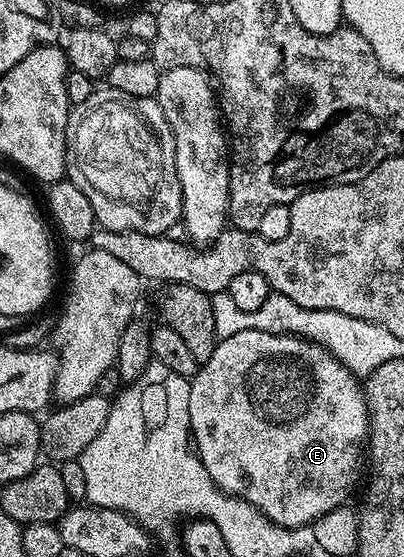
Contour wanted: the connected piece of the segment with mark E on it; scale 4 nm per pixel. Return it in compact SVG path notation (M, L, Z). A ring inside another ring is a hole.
M259 330L236 332L236 336L221 339L218 347L208 356L206 362L198 367L197 374L189 379L188 416L193 445L196 447L198 459L204 464L208 476L225 494L252 504L268 520L281 526L291 528L309 527L318 518L332 512L338 507L345 507L346 497L354 490L358 477L364 474L364 443L370 432L370 410L366 406L366 395L359 379L344 364L340 364L323 346L310 342L307 338L293 338L290 334L273 334Z

